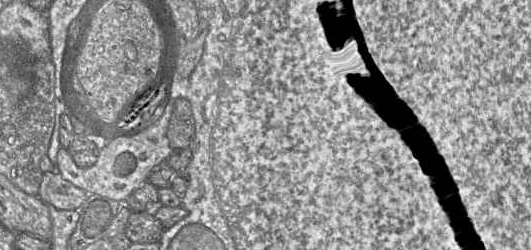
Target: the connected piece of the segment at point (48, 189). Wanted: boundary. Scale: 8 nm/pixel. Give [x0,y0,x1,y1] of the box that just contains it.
[38,167,89,210]

